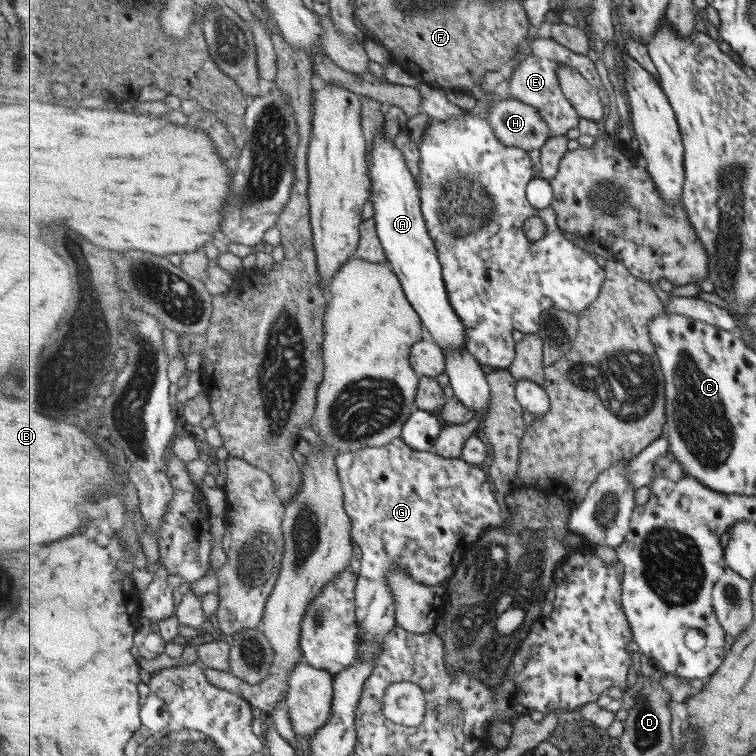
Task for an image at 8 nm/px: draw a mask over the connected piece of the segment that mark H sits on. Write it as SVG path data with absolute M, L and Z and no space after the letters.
M521 100L493 101L487 120L503 144L517 146L526 152L542 149L551 138L540 111Z

